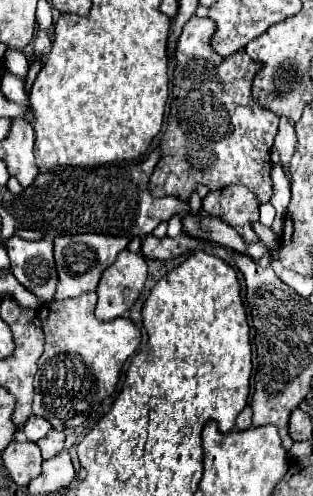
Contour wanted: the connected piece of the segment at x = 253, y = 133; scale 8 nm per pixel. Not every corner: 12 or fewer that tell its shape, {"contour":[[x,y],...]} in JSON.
{"contour":[[192,16],[176,46],[154,198],[242,184],[272,196],[278,116],[258,62],[212,48]]}

